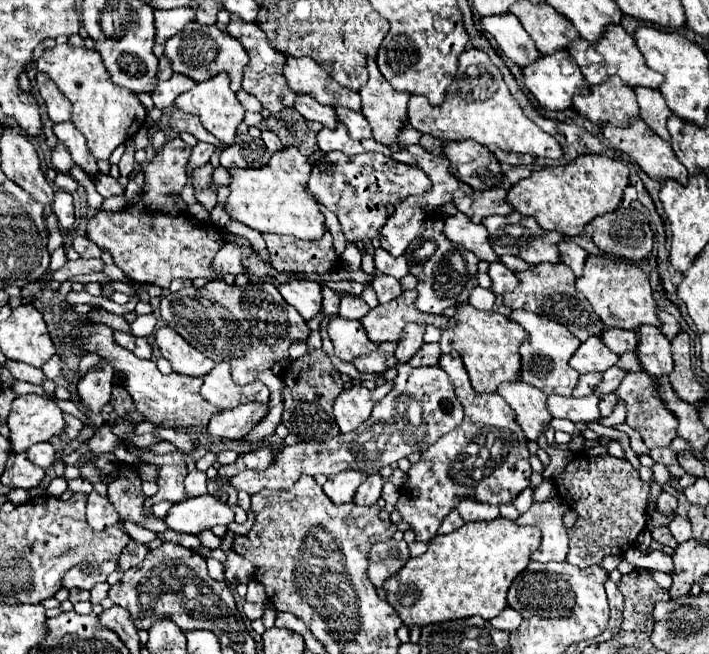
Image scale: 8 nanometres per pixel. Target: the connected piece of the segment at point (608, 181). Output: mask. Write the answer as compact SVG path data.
M580 155L566 167L546 167L518 181L508 191L508 203L522 215L536 219L544 231L560 231L562 235L580 235L586 223L602 213L620 207L624 187L628 185L628 167L606 155Z

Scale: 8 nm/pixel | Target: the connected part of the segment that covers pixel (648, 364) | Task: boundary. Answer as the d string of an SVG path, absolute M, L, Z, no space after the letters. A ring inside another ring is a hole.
M642 325L636 327L638 333L638 349L636 355L644 367L654 377L670 375L672 371L672 353L670 353L670 341L660 333L658 327Z

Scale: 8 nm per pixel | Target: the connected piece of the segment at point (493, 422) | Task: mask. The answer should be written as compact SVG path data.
M456 351L442 355L438 365L448 373L466 415L460 427L440 437L438 443L428 447L420 461L408 469L408 479L400 489L398 503L394 505L402 519L412 525L416 539L424 543L436 535L442 519L458 505L460 499L470 497L480 503L510 505L526 487L530 487L532 475L526 437L522 435L510 405L496 393L476 395Z

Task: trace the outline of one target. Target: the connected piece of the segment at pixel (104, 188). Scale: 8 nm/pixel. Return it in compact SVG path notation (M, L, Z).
M98 175L98 177L94 177L92 179L92 183L96 185L96 189L98 189L98 193L102 195L102 197L114 197L114 195L124 195L124 187L114 179L114 177L110 177L110 175Z

